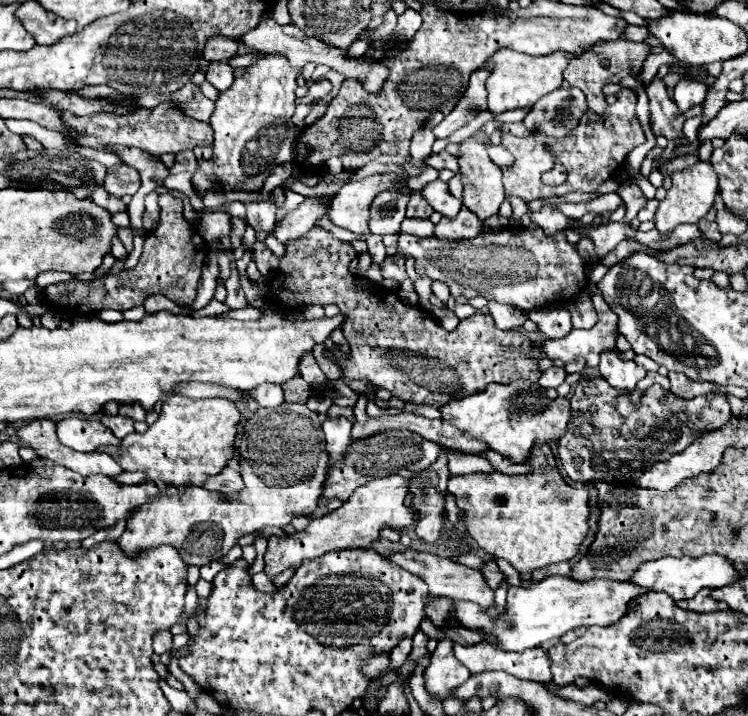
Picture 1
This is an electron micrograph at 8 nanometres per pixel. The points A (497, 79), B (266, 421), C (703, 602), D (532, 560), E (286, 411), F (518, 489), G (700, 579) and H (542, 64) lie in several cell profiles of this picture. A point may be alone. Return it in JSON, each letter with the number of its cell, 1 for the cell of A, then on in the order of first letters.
{"A":1,"B":2,"C":3,"D":4,"E":2,"F":4,"G":5,"H":1}

